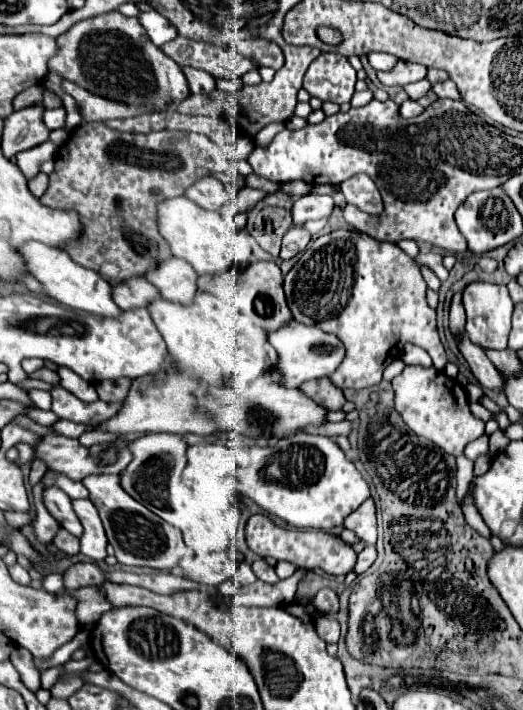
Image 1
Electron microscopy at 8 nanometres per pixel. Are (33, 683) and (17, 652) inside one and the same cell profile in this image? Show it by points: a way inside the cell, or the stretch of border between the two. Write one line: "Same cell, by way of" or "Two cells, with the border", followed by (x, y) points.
Same cell, by way of (24, 668)

